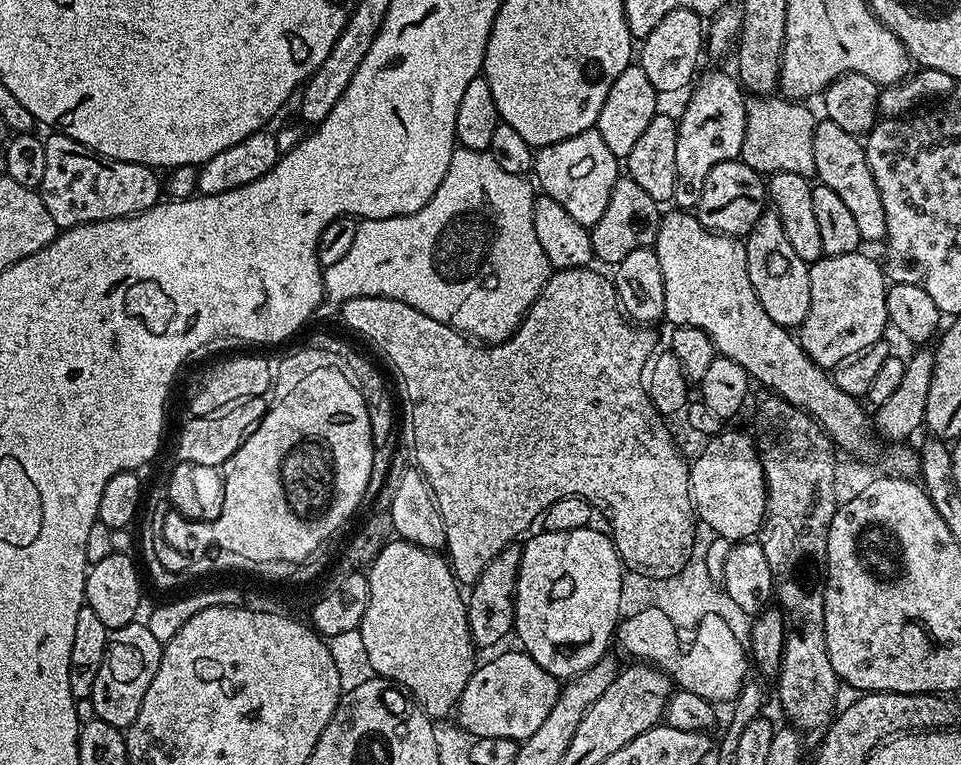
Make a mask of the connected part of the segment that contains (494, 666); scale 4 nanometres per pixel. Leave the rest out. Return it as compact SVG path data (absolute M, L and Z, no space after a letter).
M515 650L516 652L504 652L488 662L484 661L472 671L472 676L467 680L466 686L460 695L459 702L454 709L454 718L458 720L459 726L470 735L478 738L510 738L517 742L528 740L529 736L542 726L543 719L550 714L554 702L559 696L560 682L557 677L550 675L540 666L527 652Z

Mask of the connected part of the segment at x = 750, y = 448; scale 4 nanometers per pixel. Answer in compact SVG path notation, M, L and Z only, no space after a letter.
M727 430L717 432L709 439L706 450L702 450L702 454L698 454L698 458L691 461L688 484L692 488L692 506L699 523L712 526L717 537L739 542L755 537L759 533L764 521L768 491L755 439L752 441L744 432L727 432Z

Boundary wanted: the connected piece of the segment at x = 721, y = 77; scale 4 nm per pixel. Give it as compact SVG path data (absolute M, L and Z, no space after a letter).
M731 71L728 72L708 72L705 76L703 73L687 93L689 96L684 104L684 113L679 113L676 126L678 178L674 178L672 195L677 209L695 209L698 198L702 198L702 186L710 170L714 170L718 162L737 159L742 150L742 138L746 138L748 100L739 79Z

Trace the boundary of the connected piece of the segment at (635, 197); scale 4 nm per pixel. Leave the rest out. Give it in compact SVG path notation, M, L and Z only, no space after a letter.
M631 178L617 180L614 190L610 190L610 202L606 206L606 214L602 214L602 218L598 218L598 222L590 229L593 257L608 266L614 266L634 250L653 247L661 215L661 205L654 198L650 198L650 194L646 194L646 190L638 186L638 182L634 182Z

